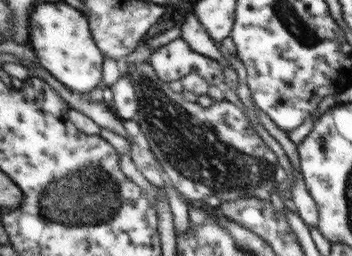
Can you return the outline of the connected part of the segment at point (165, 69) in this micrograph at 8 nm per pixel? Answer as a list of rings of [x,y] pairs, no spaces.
[[[181,37],[156,49],[149,63],[163,82],[180,81],[191,72],[197,72],[211,86],[222,87],[225,82],[224,70],[219,63],[195,52]]]

